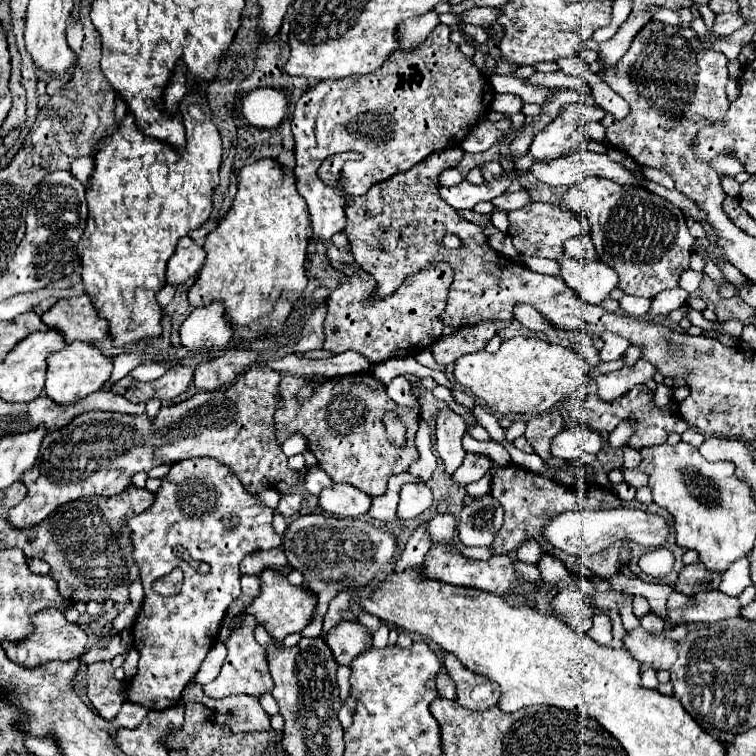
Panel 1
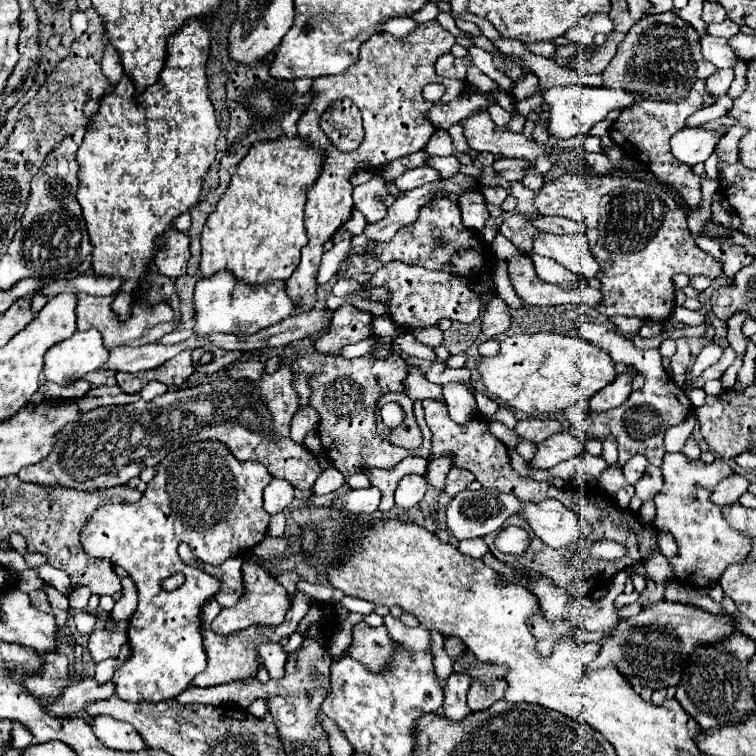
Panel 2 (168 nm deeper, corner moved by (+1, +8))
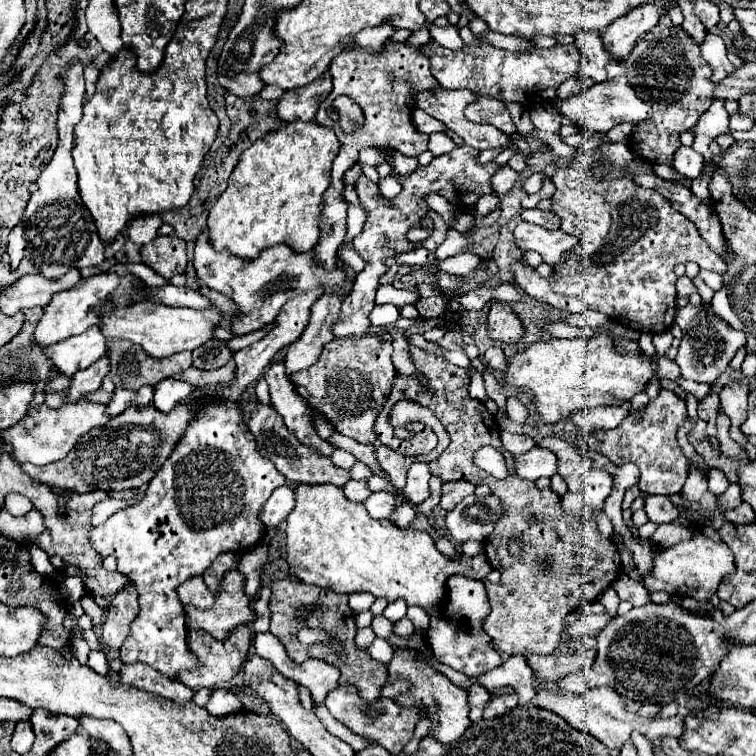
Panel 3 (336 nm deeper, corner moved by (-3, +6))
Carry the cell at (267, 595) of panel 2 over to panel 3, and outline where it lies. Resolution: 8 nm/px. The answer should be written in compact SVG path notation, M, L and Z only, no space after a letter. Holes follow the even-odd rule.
M230 570L222 578L222 588L216 592L216 602L208 610L196 610L196 606L184 606L188 614L188 630L200 628L212 638L226 638L236 626L252 622L254 610L250 608L250 598L242 590L242 574Z

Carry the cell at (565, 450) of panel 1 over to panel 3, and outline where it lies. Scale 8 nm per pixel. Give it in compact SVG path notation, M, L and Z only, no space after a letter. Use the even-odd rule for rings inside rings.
M536 446L524 454L514 456L514 468L516 468L516 474L524 480L534 482L542 476L552 478L556 474L556 456Z

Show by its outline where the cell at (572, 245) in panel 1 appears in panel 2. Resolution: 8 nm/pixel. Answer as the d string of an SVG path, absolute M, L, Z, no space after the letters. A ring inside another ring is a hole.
M536 216L532 224L544 232L552 234L578 234L582 232L582 226L568 218L556 218L556 216Z

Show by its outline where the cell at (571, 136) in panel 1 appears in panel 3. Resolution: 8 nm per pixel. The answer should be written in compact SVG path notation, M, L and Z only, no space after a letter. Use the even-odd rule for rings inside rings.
M618 76L612 80L606 80L602 84L594 84L586 92L572 96L568 100L554 100L554 108L568 118L574 124L584 126L588 134L598 134L598 132L608 132L612 126L618 126L622 122L642 122L652 116L650 104L646 104L638 92L634 90L634 84L626 76Z

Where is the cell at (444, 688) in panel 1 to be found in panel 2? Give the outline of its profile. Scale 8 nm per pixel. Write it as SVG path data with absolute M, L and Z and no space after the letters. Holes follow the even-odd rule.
M452 672L446 678L444 686L444 714L450 720L462 720L466 714L470 714L470 708L466 704L466 692L470 686L470 676L464 672Z

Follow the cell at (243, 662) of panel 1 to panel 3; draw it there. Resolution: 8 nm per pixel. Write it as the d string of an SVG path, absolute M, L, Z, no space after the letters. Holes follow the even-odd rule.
M238 626L236 630L232 630L232 634L228 634L226 640L218 642L214 640L210 634L206 634L204 630L190 630L188 632L188 648L200 658L200 666L196 666L196 670L188 670L188 672L180 672L180 682L192 690L198 688L212 688L216 684L228 682L232 680L238 672L240 666L244 664L244 660L248 658L248 648L252 642L252 634L248 626Z

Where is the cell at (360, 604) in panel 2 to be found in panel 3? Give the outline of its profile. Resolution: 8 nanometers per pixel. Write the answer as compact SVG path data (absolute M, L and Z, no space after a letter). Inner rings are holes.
M364 592L352 594L352 596L350 596L350 608L352 608L354 612L362 612L362 610L368 610L374 600L376 600L376 598L372 598L372 594L364 594Z

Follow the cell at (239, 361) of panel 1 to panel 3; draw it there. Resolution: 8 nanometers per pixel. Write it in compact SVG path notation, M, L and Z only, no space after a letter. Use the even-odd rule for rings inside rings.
M212 340L212 342L206 342L206 346L200 346L194 350L194 368L202 368L202 370L216 370L224 364L228 364L232 360L232 350L218 342L218 340Z

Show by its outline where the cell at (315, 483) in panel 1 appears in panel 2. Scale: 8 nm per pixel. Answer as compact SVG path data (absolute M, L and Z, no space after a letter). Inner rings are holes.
M324 468L312 486L314 494L332 494L344 484L344 476L336 468Z

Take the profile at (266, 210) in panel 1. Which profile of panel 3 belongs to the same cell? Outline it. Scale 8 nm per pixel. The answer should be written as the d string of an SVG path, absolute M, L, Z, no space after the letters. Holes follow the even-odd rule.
M294 120L280 130L258 138L250 148L246 148L230 174L228 188L220 194L216 204L208 214L208 232L216 250L228 248L240 258L256 258L264 248L286 242L296 252L308 252L316 246L320 238L320 206L324 190L330 186L332 160L336 158L340 142L334 130L320 126L318 122Z

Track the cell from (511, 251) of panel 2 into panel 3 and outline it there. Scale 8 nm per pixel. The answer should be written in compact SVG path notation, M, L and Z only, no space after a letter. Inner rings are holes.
M628 142L620 144L600 144L600 150L595 150L592 156L587 153L579 153L570 158L566 164L562 164L556 174L552 176L552 182L556 184L556 194L552 196L552 212L560 218L562 230L566 234L572 234L578 238L578 244L572 252L566 254L564 264L554 266L554 274L550 278L540 278L534 268L524 266L522 260L516 260L512 270L516 272L516 284L522 288L524 294L532 296L538 302L550 304L558 310L566 310L572 314L582 314L586 310L598 310L612 318L618 324L624 324L626 328L638 330L638 332L666 332L676 314L676 274L674 264L686 264L696 262L704 270L712 270L718 274L726 272L726 264L710 250L710 246L702 240L696 226L684 218L680 212L676 212L670 202L658 194L656 190L646 190L642 186L636 186L630 178L622 177L616 180L598 178L594 176L592 168L596 165L615 168L627 167L635 158L635 154Z

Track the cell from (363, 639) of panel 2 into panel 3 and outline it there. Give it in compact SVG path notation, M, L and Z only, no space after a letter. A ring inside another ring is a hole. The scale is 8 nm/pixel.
M396 648L394 652L394 658L392 662L388 664L388 674L390 678L408 678L412 682L412 688L398 696L396 702L400 702L400 706L410 706L412 702L424 702L424 706L428 706L428 714L424 714L424 718L430 718L432 720L432 730L430 730L430 736L436 738L438 742L442 744L450 744L454 740L458 740L466 730L468 726L472 724L470 718L468 718L468 692L454 686L444 674L436 672L434 668L430 668L430 664L418 656L414 656L410 650L404 650L404 648Z

